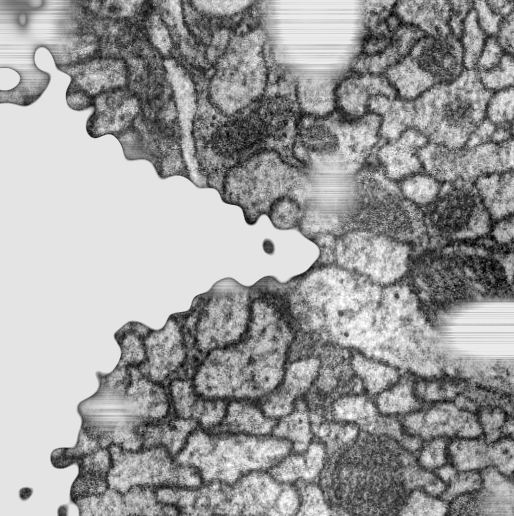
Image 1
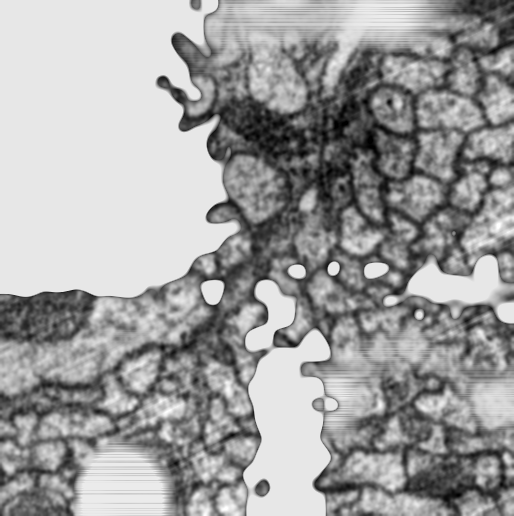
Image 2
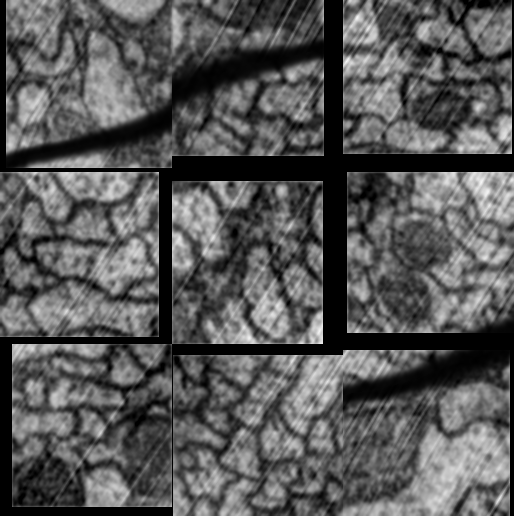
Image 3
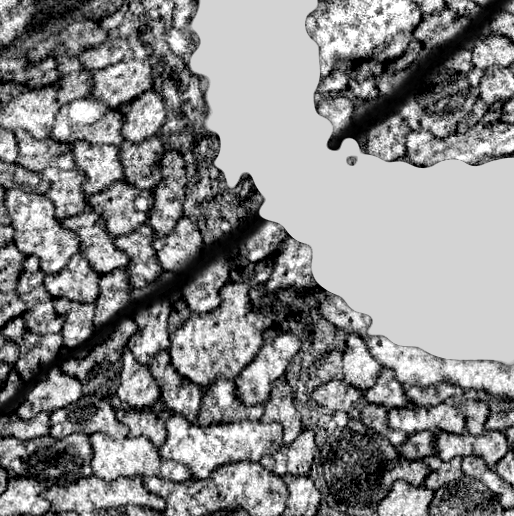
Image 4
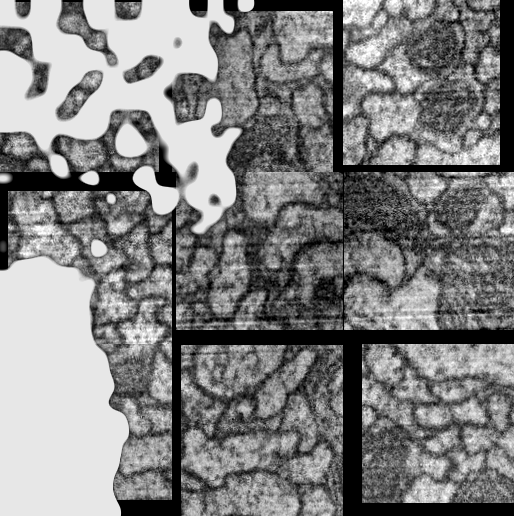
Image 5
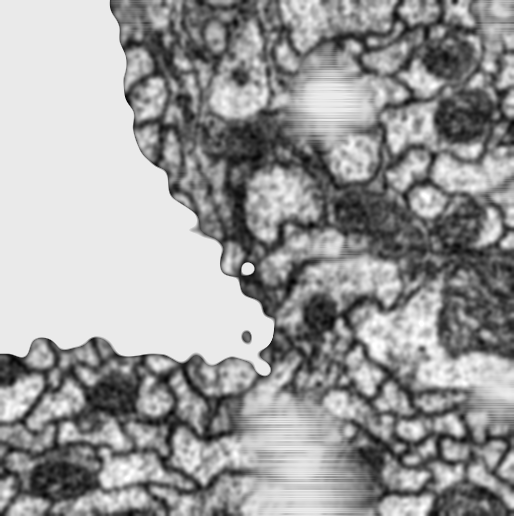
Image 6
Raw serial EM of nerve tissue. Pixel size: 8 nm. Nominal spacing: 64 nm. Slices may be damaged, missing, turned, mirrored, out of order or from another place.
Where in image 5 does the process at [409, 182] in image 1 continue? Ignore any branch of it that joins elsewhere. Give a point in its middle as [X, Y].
[424, 185]

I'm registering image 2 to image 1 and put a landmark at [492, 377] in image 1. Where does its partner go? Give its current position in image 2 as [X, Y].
[21, 377]

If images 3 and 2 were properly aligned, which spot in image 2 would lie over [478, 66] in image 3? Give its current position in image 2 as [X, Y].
[483, 438]

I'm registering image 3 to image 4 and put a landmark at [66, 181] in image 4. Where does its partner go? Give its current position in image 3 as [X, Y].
[260, 127]

